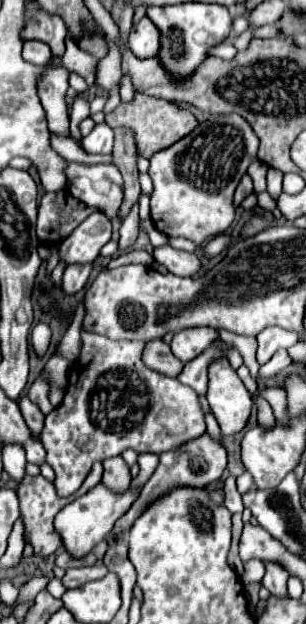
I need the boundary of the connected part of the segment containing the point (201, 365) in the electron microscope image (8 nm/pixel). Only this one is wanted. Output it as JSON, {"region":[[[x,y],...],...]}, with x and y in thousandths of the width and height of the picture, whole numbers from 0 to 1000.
{"region":[[[683,556],[663,569],[650,569],[644,575],[605,585],[605,591],[585,601],[585,611],[611,611],[611,617],[637,630],[670,633],[676,630],[676,585],[696,582],[696,575],[722,575],[722,572],[735,572],[735,559]]]}

